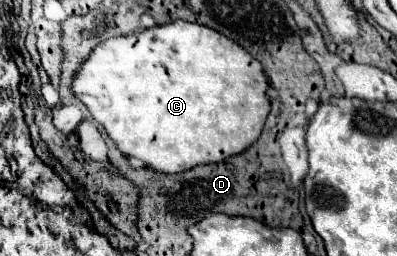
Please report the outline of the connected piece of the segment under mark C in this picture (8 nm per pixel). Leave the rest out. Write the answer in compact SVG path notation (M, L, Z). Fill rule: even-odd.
M176 20L164 26L154 26L148 28L144 32L136 32L130 36L118 36L118 38L110 38L102 44L98 44L94 48L94 52L90 54L90 58L82 64L80 72L76 74L74 82L72 82L72 90L76 94L78 100L82 100L88 110L92 112L94 120L98 124L102 124L108 132L108 136L116 142L116 146L126 154L126 156L134 156L144 160L150 168L158 170L158 172L166 172L166 174L174 174L174 172L182 172L182 170L190 170L198 164L212 164L212 162L222 162L230 156L242 154L248 146L252 146L262 132L262 126L266 122L266 116L270 112L270 100L266 102L266 90L268 90L268 76L262 70L262 64L250 56L246 50L242 50L242 46L238 46L236 42L232 42L230 38L218 34L216 30L202 26L202 24L192 24L186 20Z

